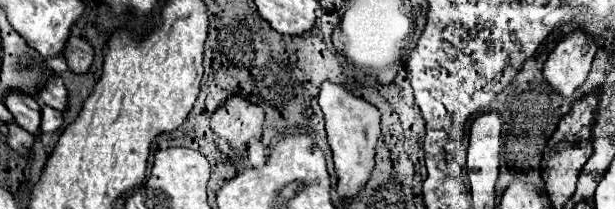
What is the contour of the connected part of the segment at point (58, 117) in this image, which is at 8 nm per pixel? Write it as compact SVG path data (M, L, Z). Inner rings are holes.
M47 105L41 107L41 133L51 133L57 131L63 123L63 115L57 109L51 109Z

